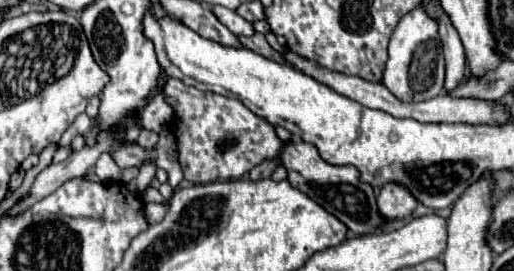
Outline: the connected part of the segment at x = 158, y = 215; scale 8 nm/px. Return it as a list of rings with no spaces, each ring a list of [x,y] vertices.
[[[166,201],[166,203],[148,203],[148,205],[144,207],[146,221],[148,221],[150,225],[156,223],[156,221],[162,221],[166,211],[168,211],[168,201]]]

